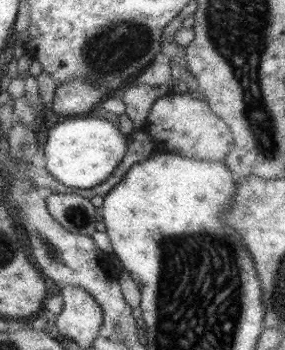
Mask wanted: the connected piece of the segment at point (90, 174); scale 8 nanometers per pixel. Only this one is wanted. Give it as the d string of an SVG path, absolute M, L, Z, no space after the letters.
M73 118L55 123L48 131L44 141L44 151L40 156L42 166L49 175L61 185L78 190L90 190L100 185L115 171L124 153L126 138L118 132L118 128L103 118Z

